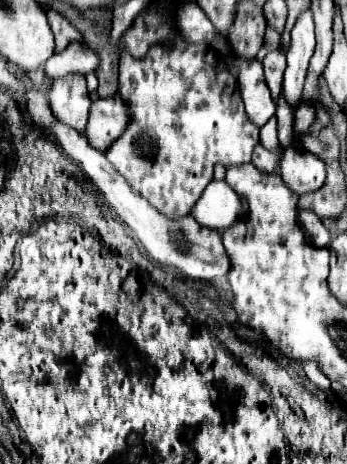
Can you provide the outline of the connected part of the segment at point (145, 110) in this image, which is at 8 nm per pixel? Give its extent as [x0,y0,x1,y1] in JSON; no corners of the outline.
[107,32,259,218]

